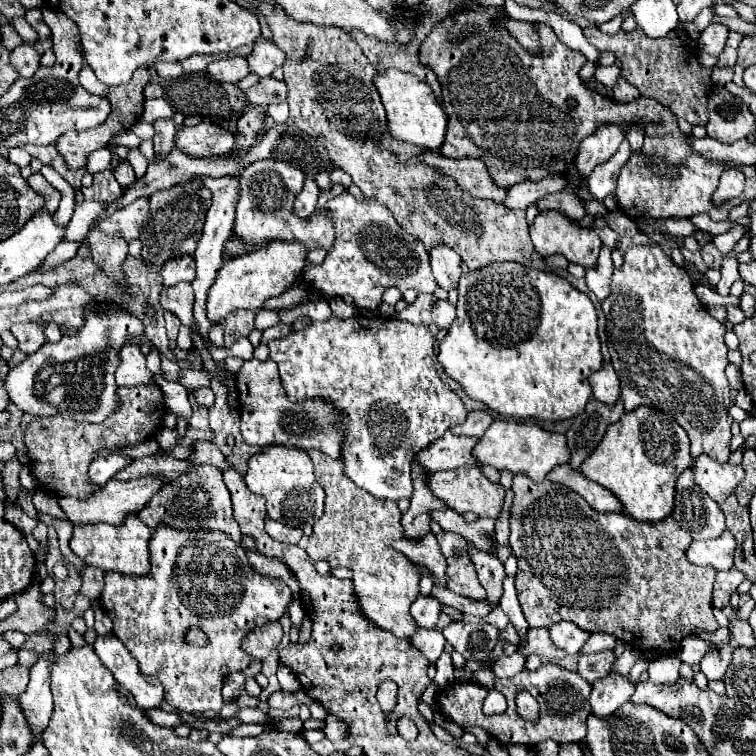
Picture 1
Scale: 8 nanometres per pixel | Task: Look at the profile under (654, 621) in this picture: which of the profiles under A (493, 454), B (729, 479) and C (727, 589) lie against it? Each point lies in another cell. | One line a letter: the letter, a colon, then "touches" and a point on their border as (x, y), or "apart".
A: touches (529, 477)
B: apart
C: touches (712, 588)

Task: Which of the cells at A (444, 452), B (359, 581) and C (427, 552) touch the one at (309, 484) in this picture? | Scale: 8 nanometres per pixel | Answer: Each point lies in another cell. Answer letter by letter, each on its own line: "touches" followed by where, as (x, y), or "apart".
A: apart
B: touches (318, 485)
C: apart

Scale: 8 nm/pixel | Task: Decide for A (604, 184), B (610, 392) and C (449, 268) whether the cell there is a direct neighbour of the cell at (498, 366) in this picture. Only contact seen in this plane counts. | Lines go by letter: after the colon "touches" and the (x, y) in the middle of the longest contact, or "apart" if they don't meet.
A: apart
B: touches (589, 381)
C: touches (459, 280)

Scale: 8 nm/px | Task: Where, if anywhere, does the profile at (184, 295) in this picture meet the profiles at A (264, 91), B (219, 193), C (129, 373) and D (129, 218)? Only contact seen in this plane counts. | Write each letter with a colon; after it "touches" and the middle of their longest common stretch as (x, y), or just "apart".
A: apart
B: touches (194, 303)
C: apart
D: apart

